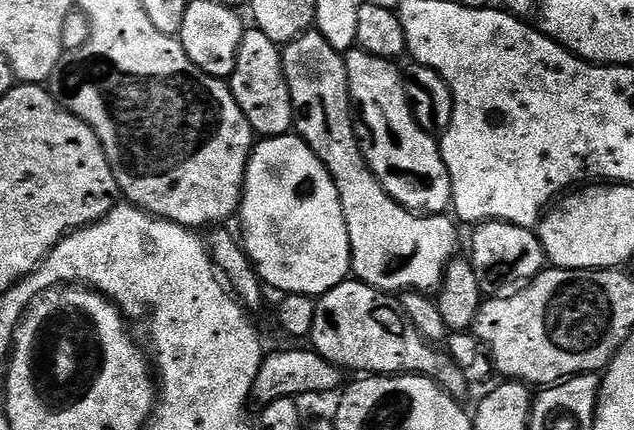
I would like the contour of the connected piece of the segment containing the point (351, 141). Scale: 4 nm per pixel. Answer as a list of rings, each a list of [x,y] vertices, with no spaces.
[[[316,31],[302,33],[295,41],[288,41],[281,46],[281,50],[284,75],[288,91],[292,95],[294,129],[297,136],[301,137],[308,148],[318,156],[320,163],[324,163],[340,195],[340,207],[344,211],[344,223],[348,227],[350,267],[353,276],[366,285],[379,289],[381,293],[401,295],[413,291],[433,294],[442,286],[448,263],[454,260],[459,252],[457,229],[459,226],[455,218],[450,215],[413,213],[411,209],[405,209],[403,205],[396,203],[396,199],[392,199],[388,191],[384,191],[384,187],[366,162],[354,130],[354,114],[343,54],[337,53],[328,43],[328,39],[324,39],[324,35]]]

